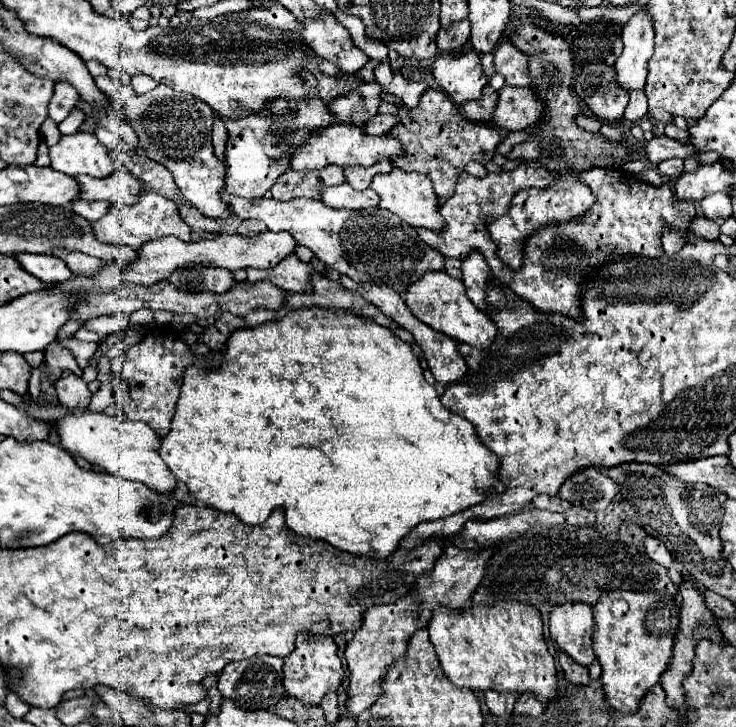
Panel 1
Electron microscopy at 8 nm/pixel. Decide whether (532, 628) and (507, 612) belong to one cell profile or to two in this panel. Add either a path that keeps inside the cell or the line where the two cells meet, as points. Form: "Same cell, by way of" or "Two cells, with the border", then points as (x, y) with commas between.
Same cell, by way of (523, 629), (515, 618)

